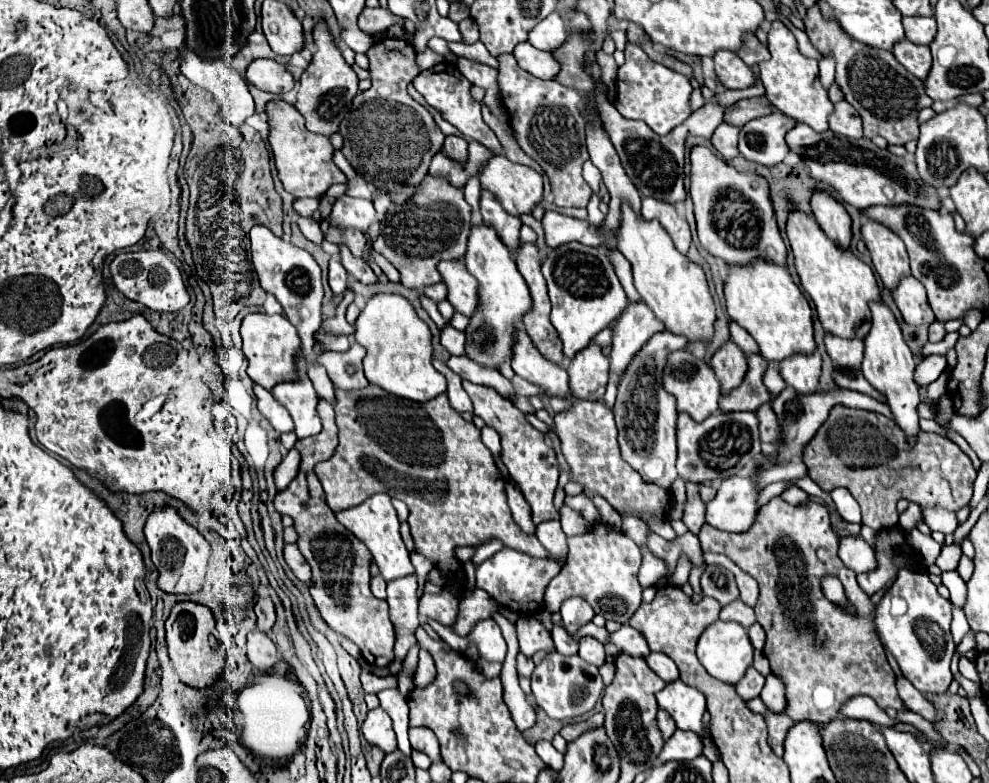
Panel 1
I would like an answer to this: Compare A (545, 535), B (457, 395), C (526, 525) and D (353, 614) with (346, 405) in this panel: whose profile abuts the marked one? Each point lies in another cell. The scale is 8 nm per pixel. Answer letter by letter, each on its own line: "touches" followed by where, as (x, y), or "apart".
A: touches (541, 545)
B: touches (450, 404)
C: touches (511, 513)
D: touches (325, 460)

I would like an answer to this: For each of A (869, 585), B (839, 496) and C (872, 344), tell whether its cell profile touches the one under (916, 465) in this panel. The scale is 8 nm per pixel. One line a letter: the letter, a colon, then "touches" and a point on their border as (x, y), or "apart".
A: touches (886, 527)
B: touches (852, 496)
C: touches (905, 434)

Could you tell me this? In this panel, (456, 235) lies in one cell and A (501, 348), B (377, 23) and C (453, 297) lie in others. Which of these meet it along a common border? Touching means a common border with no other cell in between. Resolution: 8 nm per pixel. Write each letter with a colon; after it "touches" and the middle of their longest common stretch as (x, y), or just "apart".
A: touches (467, 242)
B: apart
C: touches (440, 261)

